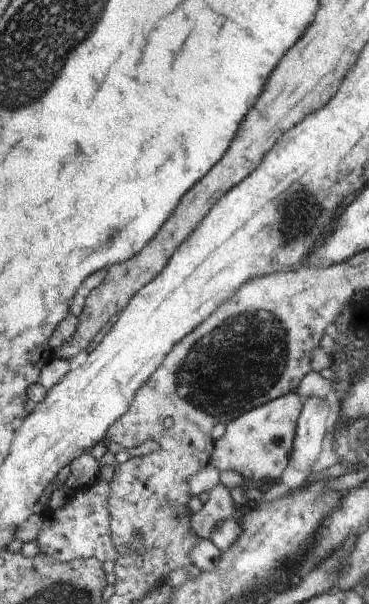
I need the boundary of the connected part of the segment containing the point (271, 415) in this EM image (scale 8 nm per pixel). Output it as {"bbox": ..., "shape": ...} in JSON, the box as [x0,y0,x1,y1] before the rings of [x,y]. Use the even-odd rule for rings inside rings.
{"bbox":[210,392,303,482],"shape":[[[297,392],[287,393],[228,422],[225,434],[214,441],[210,463],[220,473],[233,471],[255,482],[278,482],[293,451],[296,426],[303,405]]]}

